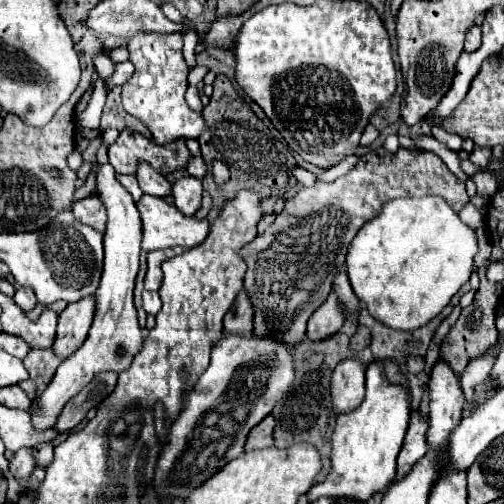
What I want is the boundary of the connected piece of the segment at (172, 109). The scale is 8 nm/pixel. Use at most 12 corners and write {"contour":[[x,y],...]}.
{"contour":[[134,33],[124,111],[158,145],[200,137],[180,33]]}

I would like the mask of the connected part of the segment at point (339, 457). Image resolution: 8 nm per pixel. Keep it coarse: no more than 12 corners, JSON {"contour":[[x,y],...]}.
{"contour":[[384,365],[338,417],[332,471],[306,493],[366,501],[394,481],[410,389]]}

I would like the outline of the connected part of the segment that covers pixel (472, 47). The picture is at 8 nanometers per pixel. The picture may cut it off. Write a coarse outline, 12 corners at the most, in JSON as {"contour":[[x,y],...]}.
{"contour":[[478,25],[466,33],[464,49],[476,51],[482,45]]}

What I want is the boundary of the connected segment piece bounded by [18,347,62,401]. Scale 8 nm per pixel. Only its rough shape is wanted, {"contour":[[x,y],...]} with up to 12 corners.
{"contour":[[32,349],[24,359],[30,377],[18,383],[34,401],[48,387],[62,359]]}

